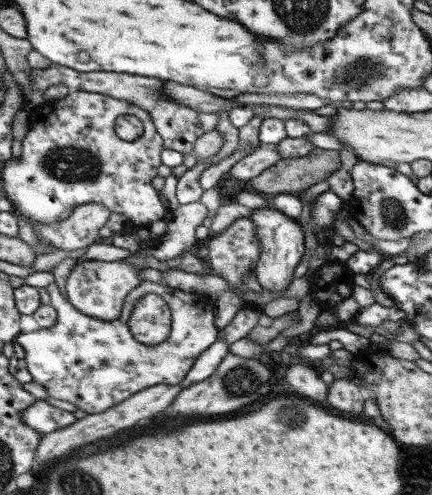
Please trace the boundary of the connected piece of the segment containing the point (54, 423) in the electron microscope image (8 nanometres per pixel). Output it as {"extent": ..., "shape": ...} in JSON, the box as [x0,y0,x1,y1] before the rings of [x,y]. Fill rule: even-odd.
{"extent":[21,400,75,434],"shape":[[[35,400],[30,406],[21,410],[21,421],[42,434],[61,429],[75,420],[72,412],[58,409],[43,400]]]}

